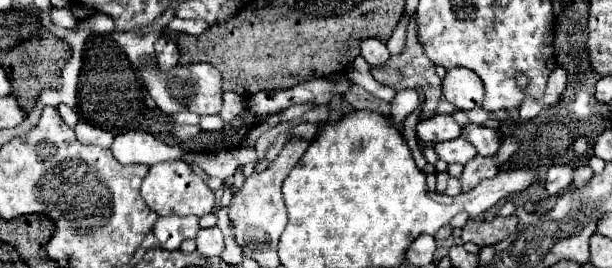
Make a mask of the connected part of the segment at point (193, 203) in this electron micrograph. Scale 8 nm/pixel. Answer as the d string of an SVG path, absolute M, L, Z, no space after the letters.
M170 160L170 162L160 162L160 164L150 166L150 172L144 178L140 192L142 192L142 198L148 204L148 208L154 210L158 216L170 216L170 214L204 216L204 214L212 212L212 208L214 208L214 192L182 160Z

